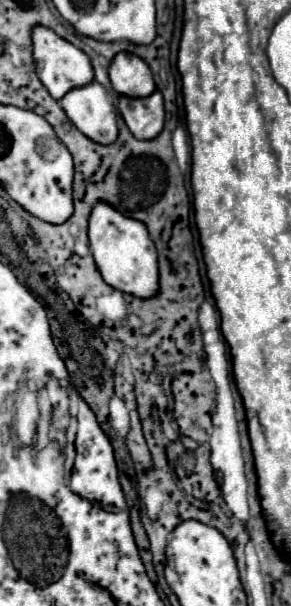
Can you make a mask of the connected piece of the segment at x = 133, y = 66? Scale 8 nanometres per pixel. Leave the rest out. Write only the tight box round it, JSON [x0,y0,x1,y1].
[110,51,156,97]

